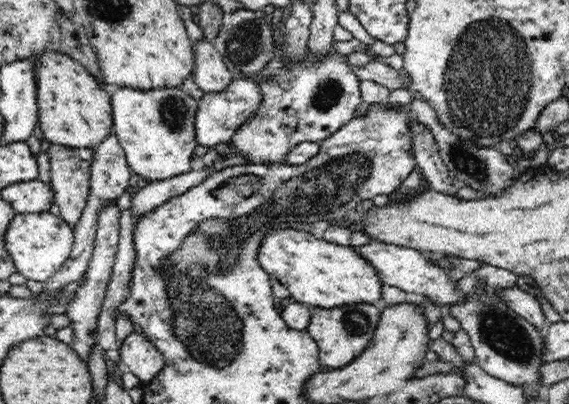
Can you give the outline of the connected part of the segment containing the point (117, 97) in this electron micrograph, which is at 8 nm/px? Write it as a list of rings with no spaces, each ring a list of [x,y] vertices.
[[[116,87],[111,89],[110,95],[112,132],[122,145],[127,164],[136,174],[146,176],[144,180],[150,183],[166,181],[189,172],[192,152],[197,146],[195,116],[199,101],[180,87],[152,89],[150,92]]]

